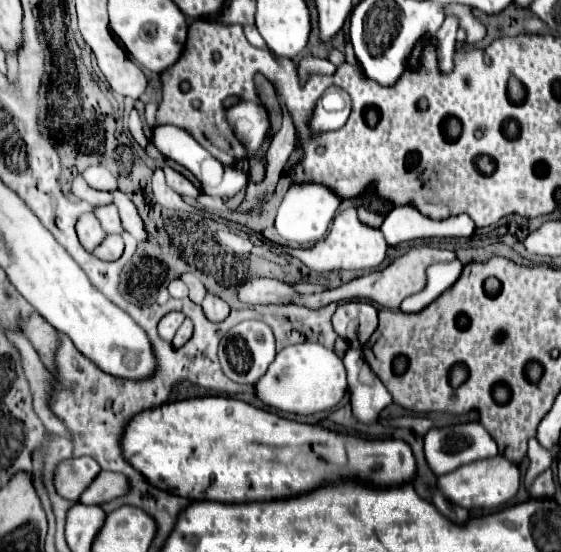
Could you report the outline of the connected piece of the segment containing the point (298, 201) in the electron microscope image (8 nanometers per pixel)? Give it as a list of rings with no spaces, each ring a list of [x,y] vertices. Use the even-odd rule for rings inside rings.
[[[315,182],[293,184],[289,188],[289,192],[285,194],[281,206],[279,206],[275,228],[277,228],[279,236],[289,240],[289,242],[315,244],[325,236],[331,220],[337,214],[339,204],[341,204],[341,198],[331,188],[327,188],[325,184],[315,184]]]

